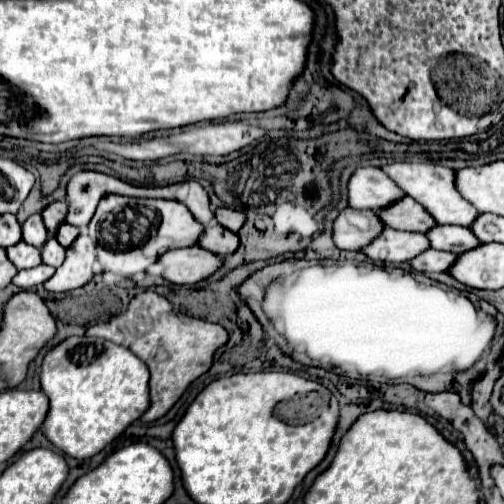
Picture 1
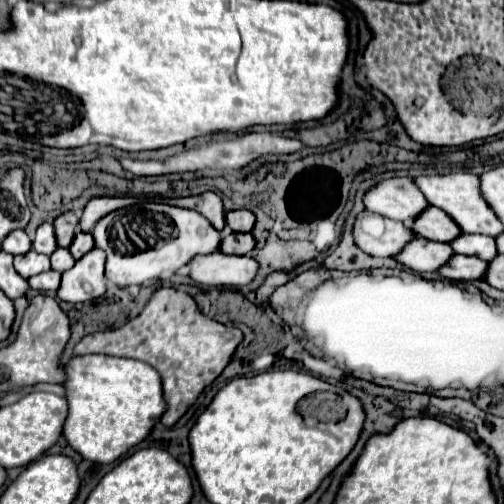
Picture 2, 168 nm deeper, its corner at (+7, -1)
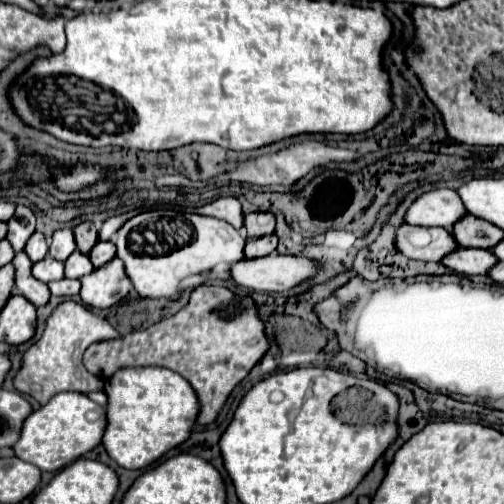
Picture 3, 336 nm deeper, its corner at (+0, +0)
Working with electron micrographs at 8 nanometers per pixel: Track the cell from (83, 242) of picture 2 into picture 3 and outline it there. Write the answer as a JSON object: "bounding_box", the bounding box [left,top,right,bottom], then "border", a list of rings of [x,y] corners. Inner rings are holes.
{"bounding_box":[89,241,115,267],"border":[[[97,241],[89,253],[93,267],[101,267],[103,263],[107,263],[113,257],[115,257],[115,245],[111,241]]]}

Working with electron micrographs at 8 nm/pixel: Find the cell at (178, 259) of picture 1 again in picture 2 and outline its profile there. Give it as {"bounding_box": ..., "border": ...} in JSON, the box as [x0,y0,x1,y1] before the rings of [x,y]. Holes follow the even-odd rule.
{"bounding_box":[190,252,260,286],"border":[[[222,252],[196,256],[190,262],[190,276],[202,286],[246,286],[260,270],[252,256],[228,256]]]}

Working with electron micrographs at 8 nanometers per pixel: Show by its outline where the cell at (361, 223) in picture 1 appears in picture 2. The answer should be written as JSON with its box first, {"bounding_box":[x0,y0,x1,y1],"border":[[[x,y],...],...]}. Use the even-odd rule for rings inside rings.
{"bounding_box":[354,212,416,258],"border":[[[362,212],[354,226],[356,244],[370,256],[394,258],[410,244],[416,234],[402,222],[394,222],[374,212]]]}

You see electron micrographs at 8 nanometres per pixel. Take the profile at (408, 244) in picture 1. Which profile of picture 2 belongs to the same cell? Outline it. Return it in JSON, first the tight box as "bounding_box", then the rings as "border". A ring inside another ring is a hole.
{"bounding_box":[396,238,456,272],"border":[[[418,238],[418,240],[412,240],[400,252],[400,256],[396,256],[396,260],[418,272],[436,272],[436,268],[444,266],[454,254],[456,252],[452,252],[450,244]]]}

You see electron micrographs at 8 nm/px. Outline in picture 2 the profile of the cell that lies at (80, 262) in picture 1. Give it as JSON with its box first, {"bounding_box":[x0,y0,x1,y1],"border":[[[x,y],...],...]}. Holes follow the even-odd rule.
{"bounding_box":[58,250,106,304],"border":[[[90,250],[82,260],[76,262],[74,268],[62,274],[58,298],[72,304],[102,298],[106,294],[104,260],[104,250]]]}

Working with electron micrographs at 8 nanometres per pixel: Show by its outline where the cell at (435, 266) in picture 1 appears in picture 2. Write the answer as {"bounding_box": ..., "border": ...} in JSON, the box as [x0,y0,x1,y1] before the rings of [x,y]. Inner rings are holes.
{"bounding_box":[438,254,488,280],"border":[[[456,254],[438,272],[448,280],[484,280],[484,276],[488,272],[488,262],[484,262],[476,256]]]}

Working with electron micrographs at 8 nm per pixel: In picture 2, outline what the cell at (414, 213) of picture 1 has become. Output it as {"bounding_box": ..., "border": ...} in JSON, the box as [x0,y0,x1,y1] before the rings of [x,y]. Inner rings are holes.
{"bounding_box":[412,208,462,242],"border":[[[428,208],[424,210],[412,224],[412,230],[428,240],[434,242],[452,242],[456,236],[462,234],[460,226],[454,224],[454,220],[440,208]]]}

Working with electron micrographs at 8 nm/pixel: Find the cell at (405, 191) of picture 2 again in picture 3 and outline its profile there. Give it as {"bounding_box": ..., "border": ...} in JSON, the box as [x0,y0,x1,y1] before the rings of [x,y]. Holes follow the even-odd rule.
{"bounding_box":[405,189,465,227],"border":[[[431,189],[421,193],[405,213],[405,223],[423,227],[451,227],[459,215],[465,215],[463,203],[453,189]]]}

